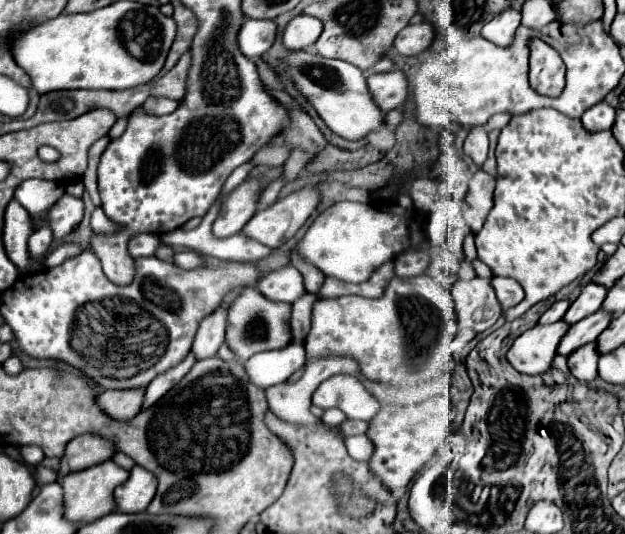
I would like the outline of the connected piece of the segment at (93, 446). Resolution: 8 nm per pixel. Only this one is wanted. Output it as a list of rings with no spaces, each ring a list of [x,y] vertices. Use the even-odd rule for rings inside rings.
[[[80,435],[66,445],[66,451],[60,459],[58,475],[66,477],[68,473],[88,469],[92,465],[108,461],[112,455],[114,455],[114,451],[106,443],[106,439],[96,437],[96,435]]]

